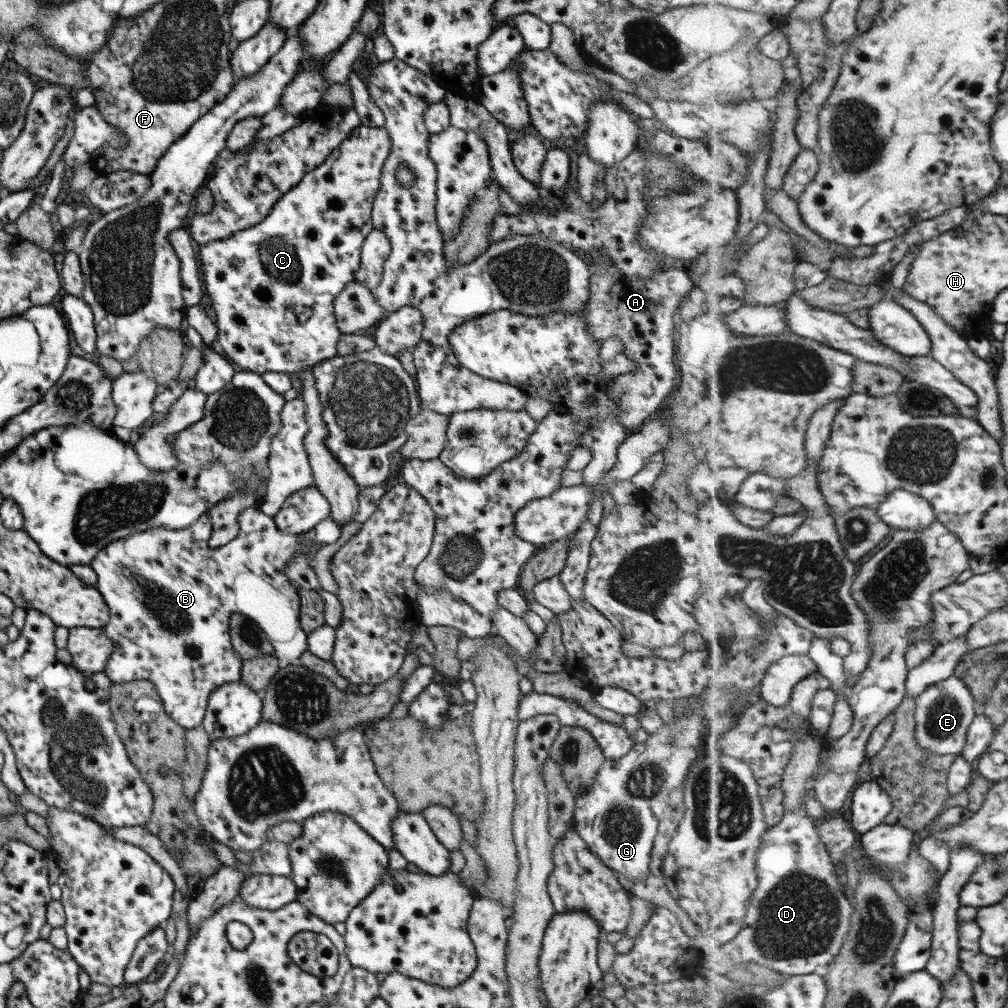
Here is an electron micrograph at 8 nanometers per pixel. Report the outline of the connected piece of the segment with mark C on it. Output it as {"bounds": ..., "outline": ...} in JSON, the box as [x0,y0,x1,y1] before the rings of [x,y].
{"bounds":[197,126,390,374],"outline":[[[356,126],[350,133],[333,149],[325,160],[313,170],[305,173],[301,180],[292,186],[271,207],[267,216],[256,225],[245,230],[238,230],[227,238],[217,239],[213,242],[198,244],[197,257],[201,266],[201,282],[205,286],[205,292],[209,296],[211,306],[215,312],[216,340],[225,354],[225,358],[238,370],[261,374],[266,371],[275,373],[295,373],[305,370],[323,360],[336,356],[337,339],[340,331],[337,329],[334,316],[334,298],[348,282],[354,280],[354,272],[358,269],[360,261],[360,248],[366,234],[374,228],[371,222],[371,203],[374,201],[376,192],[380,187],[379,177],[383,161],[387,158],[390,149],[390,138],[386,130],[381,128],[369,128],[368,126]]]}

